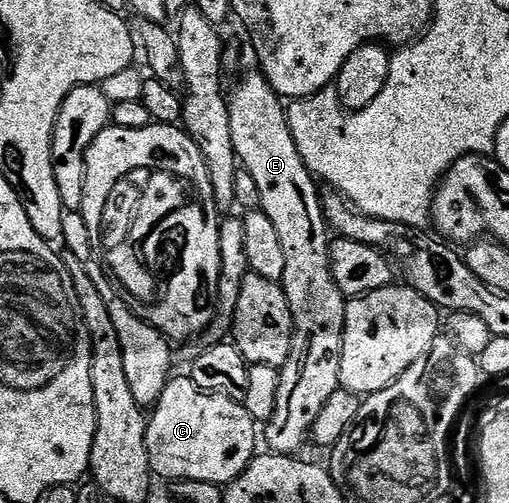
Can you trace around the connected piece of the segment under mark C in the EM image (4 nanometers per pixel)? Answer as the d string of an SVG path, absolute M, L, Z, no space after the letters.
M187 375L175 377L173 376L169 380L168 386L162 391L160 398L156 400L155 406L147 418L145 449L148 452L151 472L155 476L157 473L158 476L165 477L169 483L201 481L207 485L227 487L251 463L257 452L257 422L253 421L241 402L231 401L222 395L204 393Z

